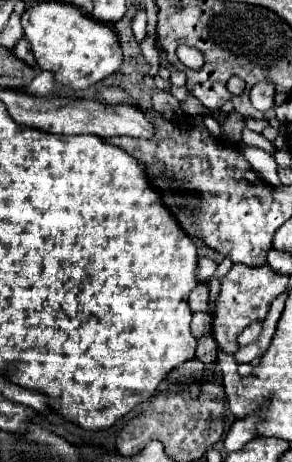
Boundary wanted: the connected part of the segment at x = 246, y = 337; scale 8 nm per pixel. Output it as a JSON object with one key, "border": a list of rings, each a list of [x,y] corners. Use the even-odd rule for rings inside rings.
{"border":[[[252,323],[250,327],[246,327],[240,335],[238,335],[238,339],[236,339],[236,343],[242,347],[242,345],[248,345],[248,343],[252,343],[254,341],[254,337],[258,337],[258,333],[260,333],[260,327],[262,327],[262,323]]]}

